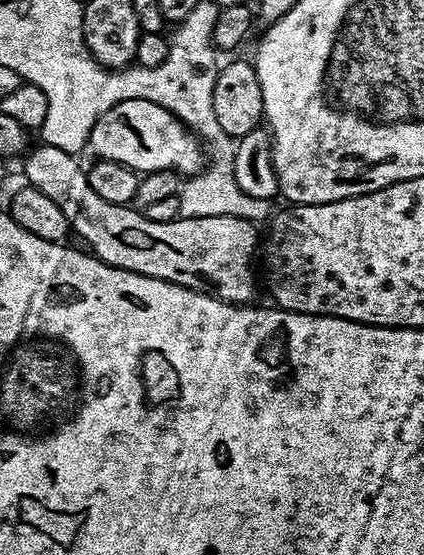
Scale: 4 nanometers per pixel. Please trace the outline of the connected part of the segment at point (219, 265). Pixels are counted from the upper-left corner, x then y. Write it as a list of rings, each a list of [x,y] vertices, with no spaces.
[[[46,145],[38,146],[32,146],[22,160],[23,175],[27,178],[24,180],[57,204],[57,209],[65,213],[68,228],[74,234],[76,231],[88,243],[86,246],[96,259],[108,263],[110,267],[120,267],[138,275],[169,281],[188,287],[191,291],[212,295],[226,303],[247,305],[254,300],[251,298],[255,295],[255,267],[257,271],[257,252],[261,247],[261,231],[256,224],[241,217],[180,217],[171,223],[149,221],[147,214],[134,206],[110,203],[97,197],[97,193],[93,193],[93,185],[89,185],[87,180],[84,164],[79,164],[80,160],[76,156]]]

